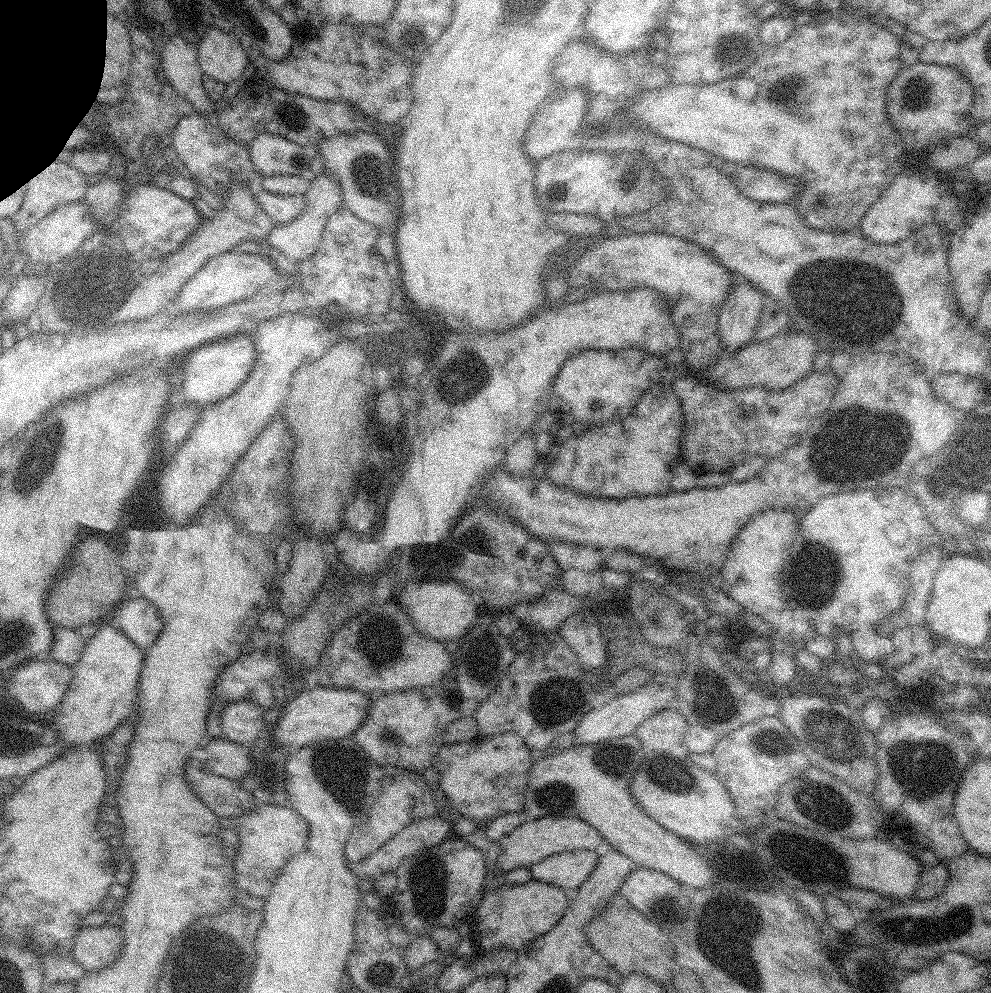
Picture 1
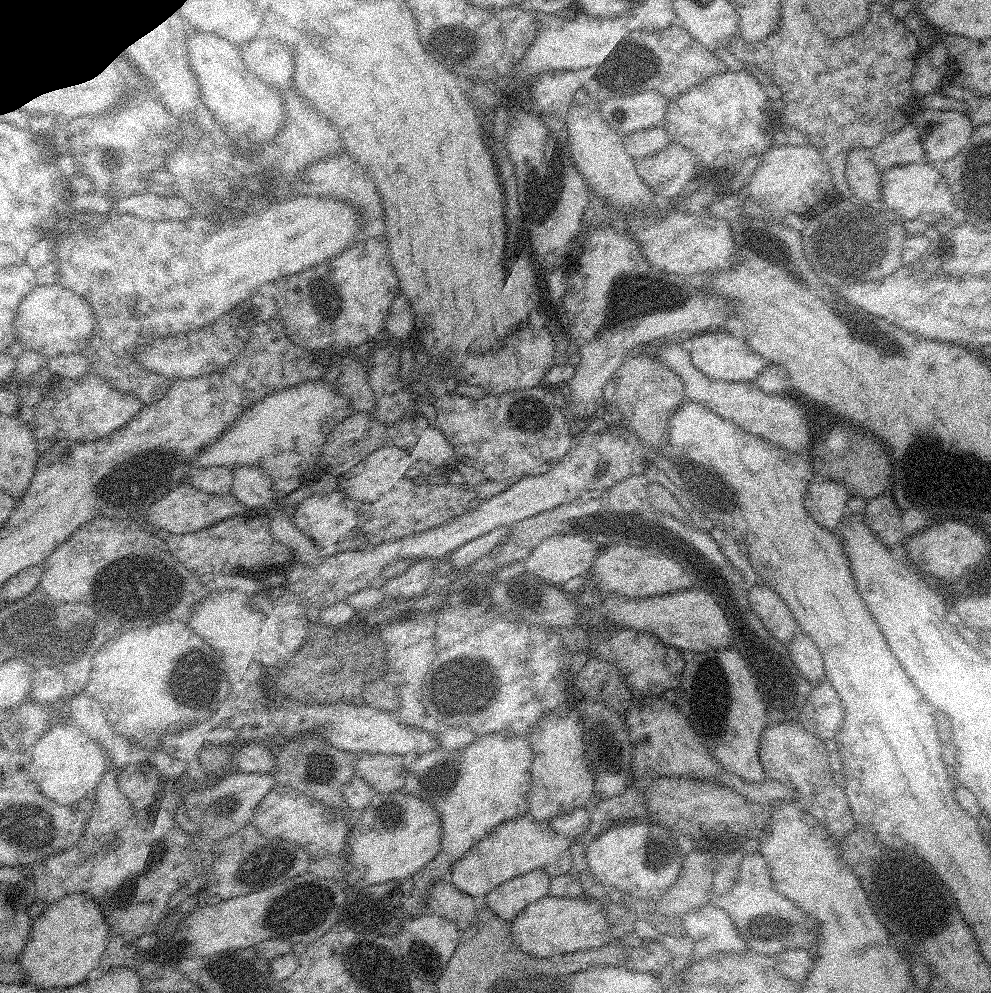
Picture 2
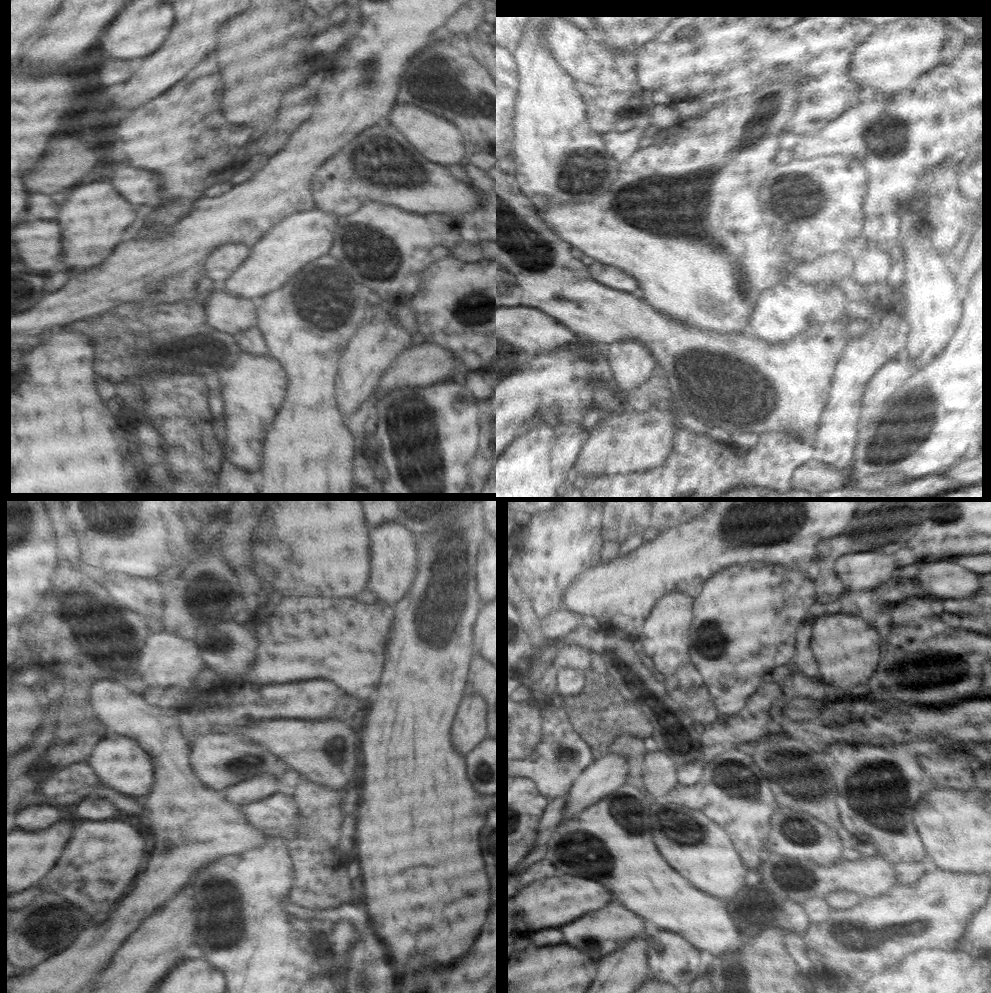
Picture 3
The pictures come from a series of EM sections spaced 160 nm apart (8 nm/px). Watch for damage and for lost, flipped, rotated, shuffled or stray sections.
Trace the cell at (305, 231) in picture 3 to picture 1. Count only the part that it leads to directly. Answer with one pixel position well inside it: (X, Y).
(329, 714)

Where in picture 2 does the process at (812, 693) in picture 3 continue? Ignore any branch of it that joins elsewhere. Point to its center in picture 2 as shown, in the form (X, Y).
(140, 782)

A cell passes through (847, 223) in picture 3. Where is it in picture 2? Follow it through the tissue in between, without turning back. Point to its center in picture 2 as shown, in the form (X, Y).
(55, 321)

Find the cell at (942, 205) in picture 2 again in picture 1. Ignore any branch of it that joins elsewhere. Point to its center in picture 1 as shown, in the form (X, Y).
(58, 236)

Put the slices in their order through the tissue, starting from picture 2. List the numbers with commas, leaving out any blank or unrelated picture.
2, 1, 3

